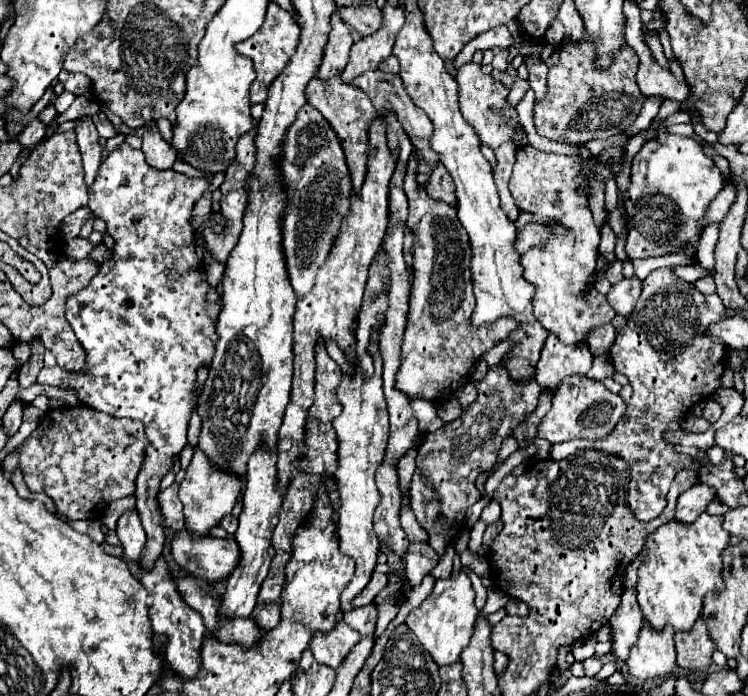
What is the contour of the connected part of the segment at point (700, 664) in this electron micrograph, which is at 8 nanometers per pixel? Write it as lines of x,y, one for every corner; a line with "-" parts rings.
702,618
694,624
694,630
690,630
690,634
676,632
674,640
676,640
680,668
692,670
692,672
710,668
712,654
714,654
716,646
708,636
708,630
706,630
706,624

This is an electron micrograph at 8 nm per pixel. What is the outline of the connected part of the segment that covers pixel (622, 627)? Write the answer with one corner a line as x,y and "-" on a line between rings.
624,590
616,614
610,618
612,626
612,654
622,664
630,656
630,648
642,630
642,610
636,600
636,590

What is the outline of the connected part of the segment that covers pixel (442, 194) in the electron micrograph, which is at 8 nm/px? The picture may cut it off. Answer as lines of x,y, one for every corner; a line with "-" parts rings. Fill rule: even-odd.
438,164
436,170
430,174
430,182
426,184
426,192
436,198
442,200
446,204
456,204
456,194
454,194
454,180
450,178
450,172

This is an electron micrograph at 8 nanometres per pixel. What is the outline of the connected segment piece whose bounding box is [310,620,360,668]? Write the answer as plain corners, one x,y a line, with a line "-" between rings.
342,620
330,634
314,634
314,642
310,642
310,650
320,664
330,668
338,668
350,650
358,644
360,634
346,626

